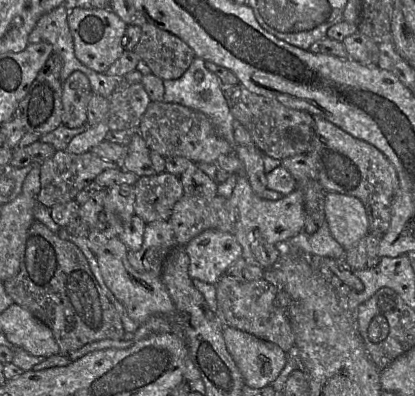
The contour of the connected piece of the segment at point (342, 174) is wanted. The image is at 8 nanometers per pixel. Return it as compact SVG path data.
M320 116L314 117L314 135L305 154L316 169L316 180L325 192L336 192L358 198L364 205L369 232L383 236L391 222L391 205L398 190L397 172L375 146L355 138Z

